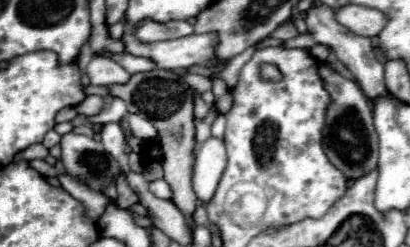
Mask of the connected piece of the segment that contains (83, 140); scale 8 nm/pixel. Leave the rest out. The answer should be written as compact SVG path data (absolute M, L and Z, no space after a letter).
M67 133L61 137L61 163L67 175L79 179L93 191L105 191L115 173L111 175L111 155L93 137Z

